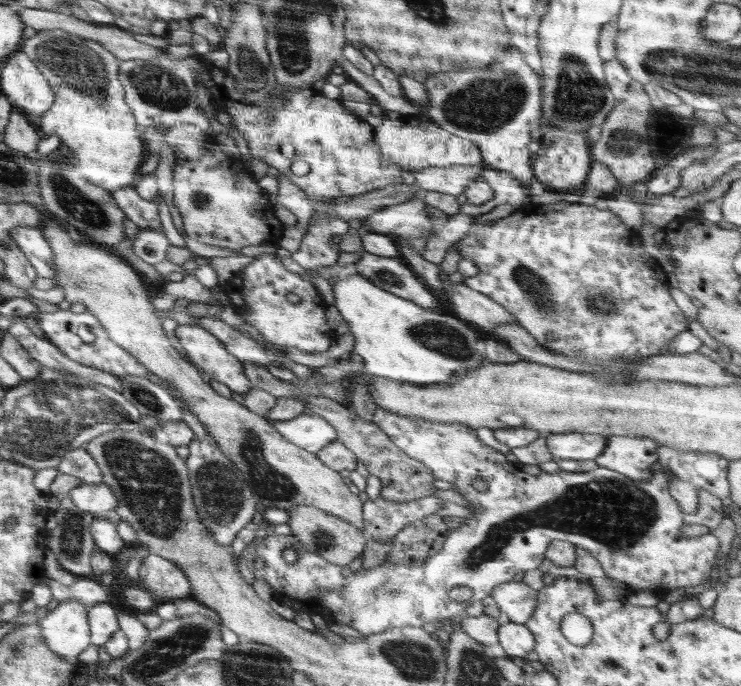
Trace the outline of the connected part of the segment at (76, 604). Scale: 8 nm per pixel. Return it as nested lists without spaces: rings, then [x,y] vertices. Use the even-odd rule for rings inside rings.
[[[70,599],[38,621],[48,650],[74,666],[91,643],[87,611],[78,599]]]

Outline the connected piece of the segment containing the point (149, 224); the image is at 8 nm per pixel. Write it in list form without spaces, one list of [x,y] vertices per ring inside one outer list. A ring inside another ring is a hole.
[[[134,186],[109,191],[115,205],[138,227],[162,231],[157,204],[138,196]]]

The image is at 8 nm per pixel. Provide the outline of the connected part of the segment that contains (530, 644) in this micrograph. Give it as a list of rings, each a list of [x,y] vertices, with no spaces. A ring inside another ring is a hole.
[[[503,619],[497,630],[500,646],[507,654],[507,658],[526,656],[534,649],[535,638],[532,631],[522,623]]]

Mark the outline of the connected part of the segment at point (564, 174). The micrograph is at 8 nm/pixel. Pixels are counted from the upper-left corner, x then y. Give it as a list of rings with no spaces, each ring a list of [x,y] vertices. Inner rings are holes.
[[[543,121],[538,132],[542,134],[542,139],[540,150],[532,157],[534,179],[557,192],[574,191],[580,186],[585,186],[592,163],[588,137],[576,132],[564,132]]]

